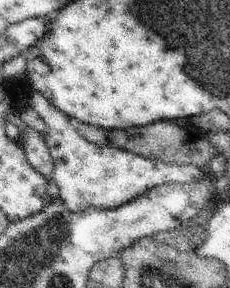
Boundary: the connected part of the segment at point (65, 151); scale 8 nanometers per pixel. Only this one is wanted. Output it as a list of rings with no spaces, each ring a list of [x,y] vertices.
[[[29,89],[29,106],[47,123],[48,133],[44,136],[51,158],[54,160],[54,169],[51,178],[58,186],[59,200],[66,204],[67,210],[72,213],[86,211],[90,208],[116,209],[125,203],[143,196],[152,188],[167,183],[192,183],[208,174],[207,169],[200,169],[195,165],[176,165],[164,163],[159,159],[146,159],[131,151],[116,149],[115,147],[102,147],[85,140],[79,131],[71,126],[70,117],[61,112],[54,104],[51,104],[40,92]]]

